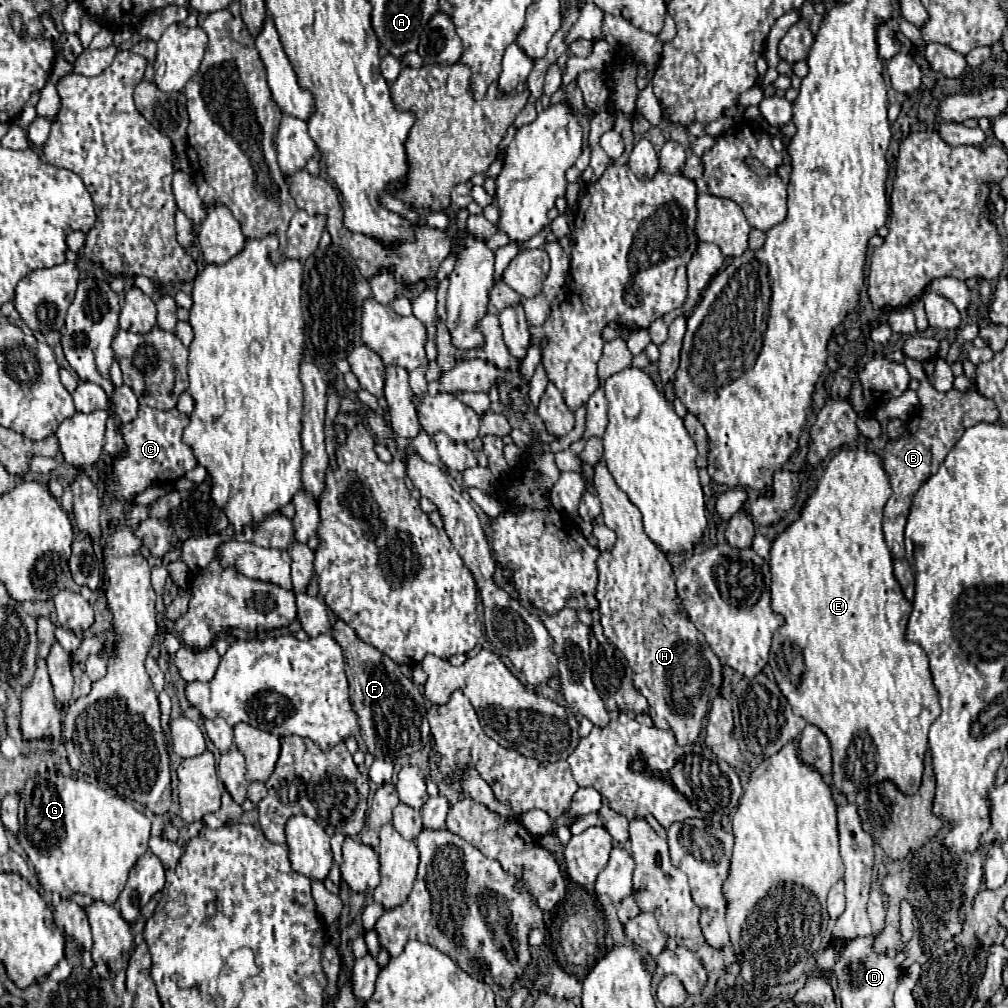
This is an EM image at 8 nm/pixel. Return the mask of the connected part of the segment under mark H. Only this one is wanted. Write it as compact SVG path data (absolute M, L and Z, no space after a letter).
M598 462L594 468L594 486L598 492L598 498L602 502L602 514L604 524L616 532L618 540L616 546L600 554L598 558L598 610L602 616L602 628L604 636L610 644L614 644L624 658L628 660L628 666L632 670L634 688L648 700L650 704L650 716L654 720L654 726L660 730L668 730L674 734L678 744L706 744L706 720L710 712L710 704L714 696L720 694L722 684L722 664L718 656L712 652L712 648L706 644L706 638L702 632L696 630L696 626L690 622L682 608L682 600L678 600L676 594L676 578L674 570L668 562L668 558L656 548L656 544L646 536L642 526L642 514L638 508L628 500L628 496L614 484L614 478L610 476L606 462Z

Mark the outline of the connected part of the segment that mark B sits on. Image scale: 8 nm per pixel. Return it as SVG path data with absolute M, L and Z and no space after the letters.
M906 358L904 366L908 368L910 376L920 380L920 388L918 388L918 398L922 404L922 410L916 418L912 418L908 422L906 432L896 440L896 442L888 442L884 448L884 468L892 486L892 496L886 502L884 508L884 538L886 544L892 552L894 560L902 560L904 558L904 526L906 526L906 518L912 506L912 498L916 494L916 490L922 486L922 482L926 482L934 472L938 472L940 464L944 462L946 454L952 450L952 446L960 440L962 432L978 422L998 422L998 408L990 398L984 398L976 386L972 386L966 392L958 392L958 390L950 390L950 392L936 392L926 374L924 368L918 360Z

